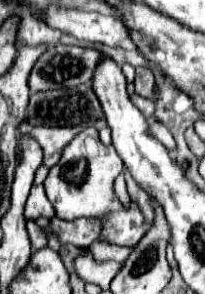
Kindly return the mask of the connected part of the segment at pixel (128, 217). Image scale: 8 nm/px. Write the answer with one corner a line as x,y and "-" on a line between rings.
94,126
78,132
70,140
70,144
62,148
58,164
50,168
44,180
46,196
52,202
56,216
62,220
74,220
80,216
106,216
100,240
120,246
134,246
144,234
144,216
140,214
136,204
130,204
130,208
124,210
114,194
112,184
122,168
122,158
118,158
118,152
112,144
106,146
100,142
98,130

